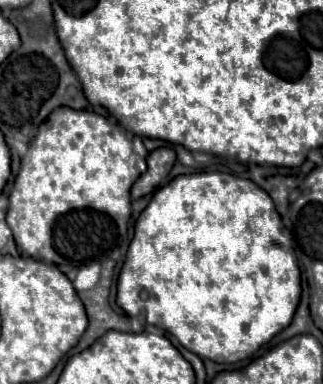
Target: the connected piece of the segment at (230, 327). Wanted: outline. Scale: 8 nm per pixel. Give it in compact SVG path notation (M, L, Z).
M210 171L210 173L190 173L190 175L178 175L164 187L160 187L148 207L140 213L136 227L134 227L134 239L130 241L126 261L122 265L122 271L118 275L118 293L116 303L124 309L130 317L140 317L146 323L160 327L174 335L188 351L212 359L216 363L238 363L242 359L248 359L252 353L256 353L264 343L268 343L274 335L278 335L288 323L292 321L292 315L300 301L300 268L296 256L297 244L290 237L290 231L282 225L280 215L270 199L270 195L260 189L250 179L240 179L230 173L222 171Z

